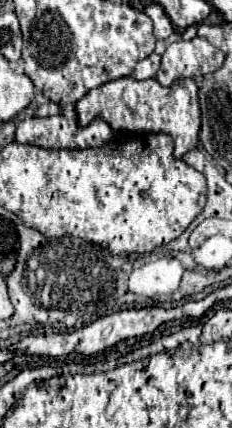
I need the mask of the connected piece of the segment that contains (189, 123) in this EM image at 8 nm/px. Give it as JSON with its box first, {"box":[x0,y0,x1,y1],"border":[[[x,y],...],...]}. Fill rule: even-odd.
{"box":[77,76,201,158],"border":[[[131,76],[117,78],[89,90],[77,102],[77,116],[83,126],[91,124],[93,118],[103,118],[115,132],[165,132],[175,140],[175,158],[181,158],[197,146],[201,130],[197,84],[191,78],[179,78],[171,86],[161,86],[155,78],[143,82]]]}

